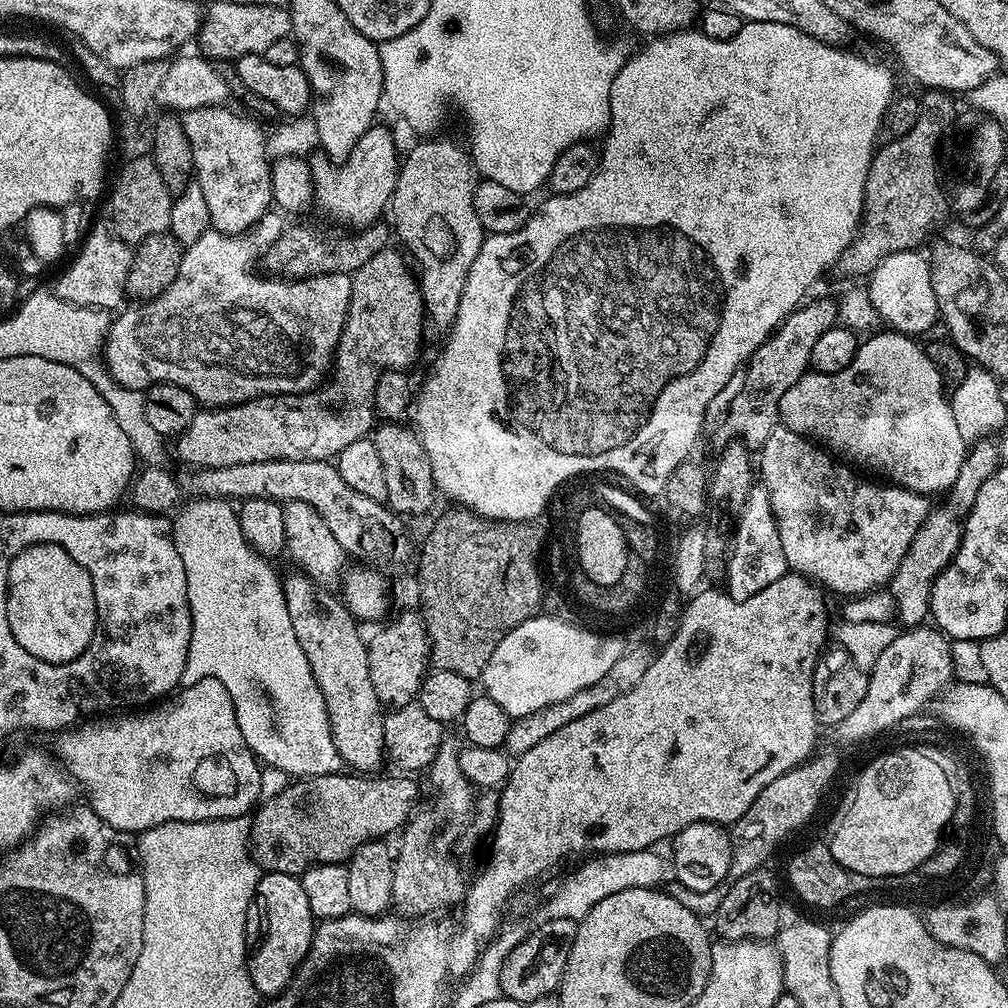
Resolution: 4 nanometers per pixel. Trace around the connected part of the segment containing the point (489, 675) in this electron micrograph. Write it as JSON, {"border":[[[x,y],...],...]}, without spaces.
{"border":[[[537,614],[516,628],[510,629],[500,639],[494,654],[490,654],[490,662],[484,667],[483,691],[491,700],[498,702],[498,706],[502,706],[502,710],[506,710],[510,718],[543,712],[545,708],[561,704],[563,700],[569,700],[574,694],[604,680],[614,662],[618,662],[618,652],[619,644],[615,641],[584,635],[582,632],[576,632],[576,629],[567,629],[561,624],[556,624],[556,621],[544,620]]]}

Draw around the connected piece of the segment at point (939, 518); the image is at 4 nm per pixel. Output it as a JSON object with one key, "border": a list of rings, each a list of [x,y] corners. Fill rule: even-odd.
{"border":[[[985,438],[976,441],[971,445],[970,451],[965,455],[962,462],[962,470],[958,470],[958,478],[954,482],[954,486],[947,493],[945,502],[941,508],[936,508],[932,513],[923,517],[920,528],[914,534],[911,546],[908,552],[902,558],[902,562],[898,566],[894,577],[894,595],[896,597],[896,614],[895,619],[904,623],[905,629],[914,628],[923,625],[929,619],[932,611],[932,584],[938,578],[938,574],[946,567],[956,556],[956,551],[960,548],[960,543],[964,537],[964,521],[970,509],[974,506],[974,502],[978,498],[978,490],[982,490],[982,482],[986,482],[986,478],[990,478],[1001,467],[1000,452],[991,444],[992,440]]]}

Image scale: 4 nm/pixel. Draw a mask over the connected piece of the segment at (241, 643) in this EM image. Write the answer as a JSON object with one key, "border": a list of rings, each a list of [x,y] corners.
{"border":[[[195,498],[179,505],[175,513],[172,525],[172,540],[176,544],[178,554],[182,558],[182,566],[186,570],[186,594],[188,595],[188,609],[192,615],[192,633],[190,634],[190,648],[186,664],[182,670],[180,684],[187,686],[194,682],[202,682],[202,678],[214,678],[214,672],[222,676],[222,684],[236,682],[238,686],[238,704],[240,709],[246,714],[254,714],[254,720],[246,720],[246,724],[238,726],[242,730],[242,738],[246,746],[252,751],[253,756],[261,765],[269,764],[272,768],[277,768],[280,772],[285,772],[288,778],[303,778],[306,776],[318,776],[321,772],[329,771],[333,767],[332,763],[337,763],[338,757],[332,746],[332,727],[330,724],[324,724],[327,714],[322,714],[322,706],[326,702],[322,698],[322,690],[318,690],[318,682],[314,682],[314,674],[310,670],[310,662],[306,662],[306,654],[302,654],[302,646],[298,646],[298,638],[294,634],[294,626],[290,622],[290,610],[286,610],[286,598],[284,597],[284,587],[281,577],[276,577],[276,572],[271,568],[269,561],[256,553],[246,542],[242,534],[242,526],[237,509],[226,500],[209,500],[207,498]]]}

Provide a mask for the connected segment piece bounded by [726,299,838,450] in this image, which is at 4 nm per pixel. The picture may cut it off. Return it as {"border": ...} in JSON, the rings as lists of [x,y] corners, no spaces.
{"border":[[[812,300],[801,303],[795,312],[791,312],[780,327],[769,336],[746,365],[748,377],[745,389],[738,394],[729,408],[726,428],[733,432],[733,437],[747,444],[749,449],[759,450],[770,438],[770,430],[778,427],[782,394],[798,382],[810,368],[810,350],[814,350],[818,338],[826,334],[838,320],[838,304],[833,300]]]}

